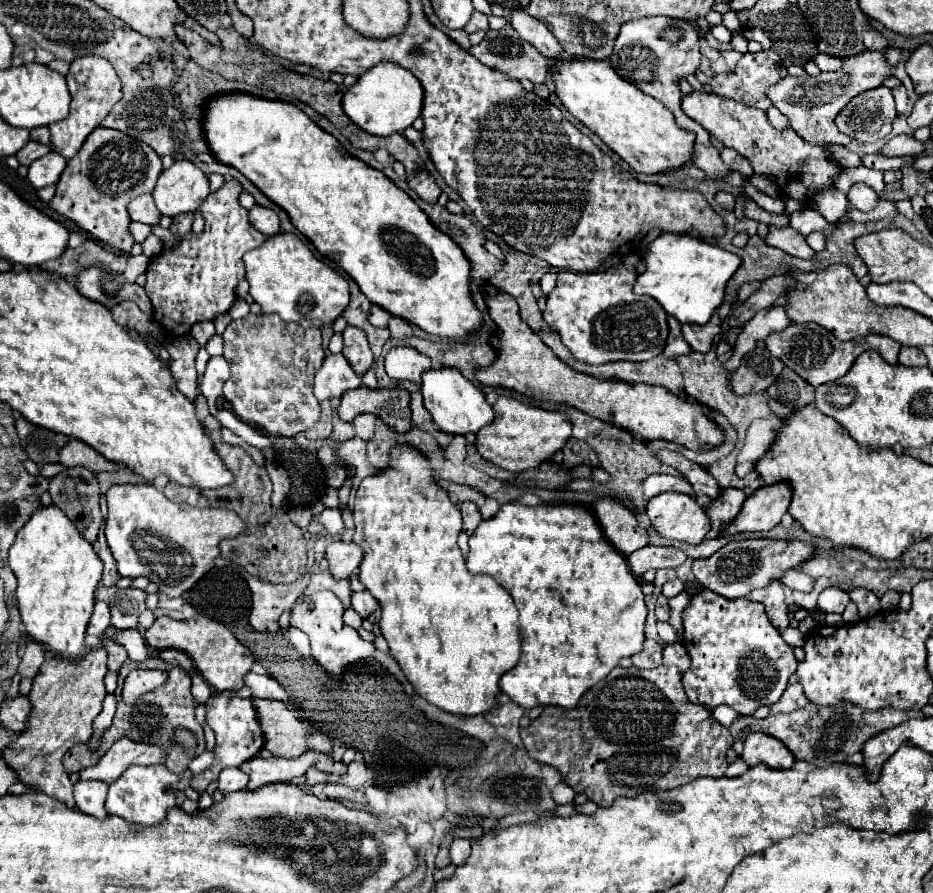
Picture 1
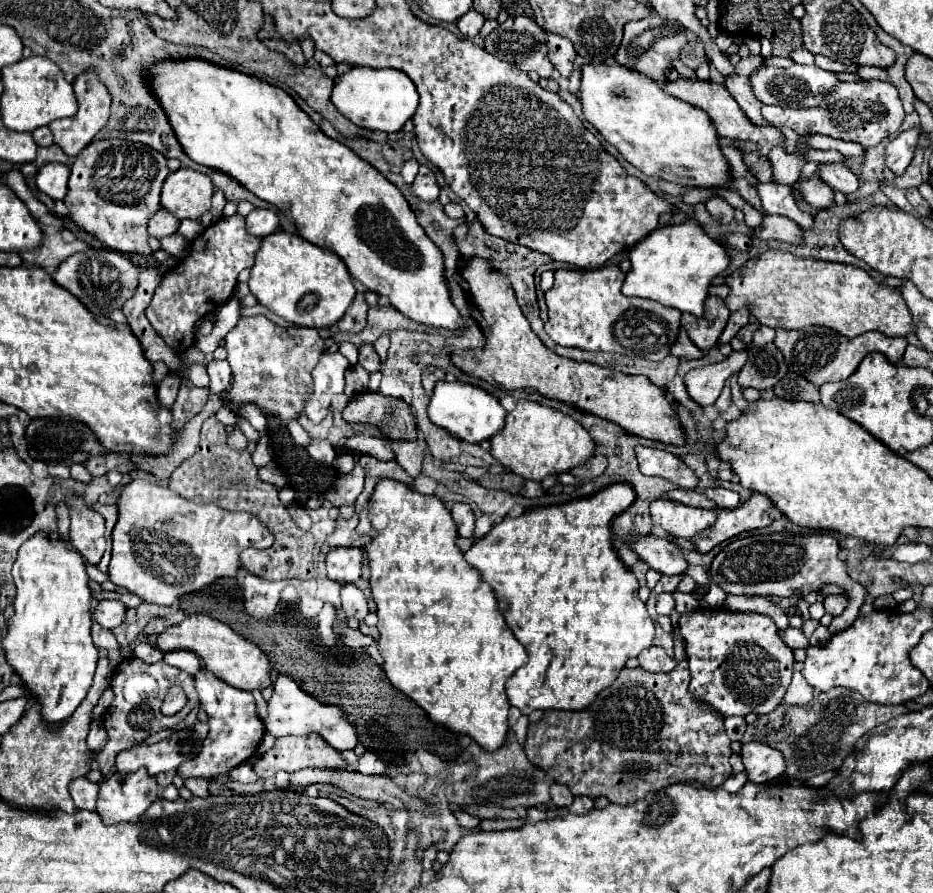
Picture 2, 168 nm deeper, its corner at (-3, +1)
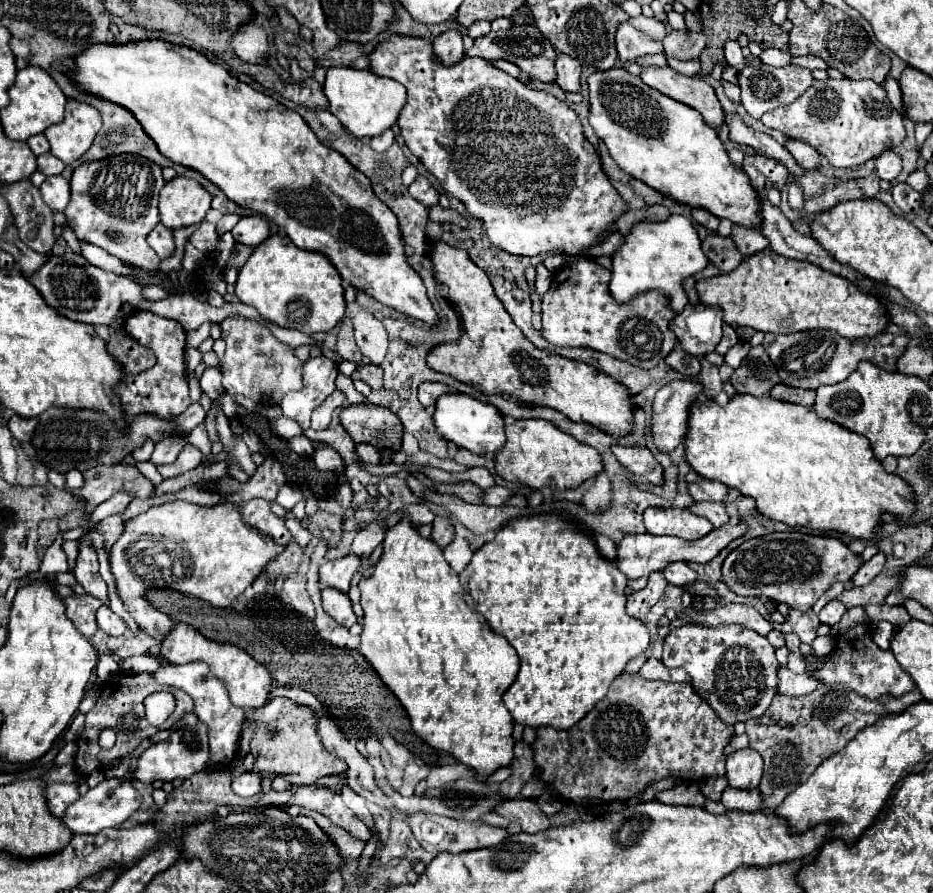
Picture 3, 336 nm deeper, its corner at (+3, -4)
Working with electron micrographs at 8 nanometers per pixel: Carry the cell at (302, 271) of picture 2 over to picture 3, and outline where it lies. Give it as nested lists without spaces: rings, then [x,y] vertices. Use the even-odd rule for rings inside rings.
[[[270,235],[254,247],[252,255],[238,271],[236,295],[242,303],[254,307],[264,319],[278,327],[312,335],[326,333],[342,321],[346,301],[340,281],[340,273],[326,257],[322,257],[322,253],[304,251],[284,235]]]

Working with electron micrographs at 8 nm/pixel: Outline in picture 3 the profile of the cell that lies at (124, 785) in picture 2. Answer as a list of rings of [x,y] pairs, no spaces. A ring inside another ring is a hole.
[[[104,779],[96,787],[88,789],[86,795],[82,795],[76,803],[72,803],[62,817],[64,827],[68,827],[74,835],[88,835],[88,833],[98,833],[106,827],[118,827],[122,825],[134,811],[138,811],[142,803],[142,795],[132,787],[130,779]]]

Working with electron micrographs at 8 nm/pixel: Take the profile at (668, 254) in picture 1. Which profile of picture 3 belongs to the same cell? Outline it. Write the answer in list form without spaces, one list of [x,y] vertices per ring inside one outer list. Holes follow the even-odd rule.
[[[670,215],[666,221],[638,221],[624,237],[624,243],[612,253],[610,293],[616,301],[626,303],[648,289],[660,289],[670,295],[672,309],[682,313],[688,303],[682,279],[702,271],[706,265],[708,259],[700,247],[698,233],[686,217]]]

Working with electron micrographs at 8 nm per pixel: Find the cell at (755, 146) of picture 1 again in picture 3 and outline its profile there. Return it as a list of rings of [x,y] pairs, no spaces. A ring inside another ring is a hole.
[[[642,67],[640,79],[660,93],[696,109],[712,129],[720,129],[724,111],[714,89],[700,77],[688,77],[672,67]]]

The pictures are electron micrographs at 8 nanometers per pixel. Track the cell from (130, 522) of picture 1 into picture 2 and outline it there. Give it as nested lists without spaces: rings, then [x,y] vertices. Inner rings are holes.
[[[132,480],[120,490],[118,522],[112,532],[114,548],[108,576],[116,586],[128,588],[130,592],[144,598],[144,602],[176,606],[184,594],[200,590],[202,586],[212,584],[216,578],[234,578],[236,570],[240,568],[238,556],[244,548],[268,548],[272,542],[274,540],[270,540],[270,530],[248,512],[228,512],[214,504],[194,504],[174,494],[170,488],[154,486],[148,480]],[[176,516],[184,518],[180,528],[174,526]]]

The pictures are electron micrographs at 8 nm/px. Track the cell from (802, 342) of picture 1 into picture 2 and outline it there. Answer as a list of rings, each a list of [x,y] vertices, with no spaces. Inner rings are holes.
[[[808,326],[808,328],[800,328],[800,330],[778,328],[776,338],[774,338],[774,346],[784,354],[788,368],[794,370],[796,374],[808,378],[808,382],[812,382],[814,386],[846,380],[852,372],[856,372],[862,358],[870,352],[882,352],[882,354],[886,354],[886,358],[892,364],[898,364],[902,360],[906,344],[908,344],[906,338],[888,338],[880,332],[866,332],[866,334],[860,334],[852,340],[848,340],[846,336],[842,336],[834,330],[822,328],[822,326]]]

